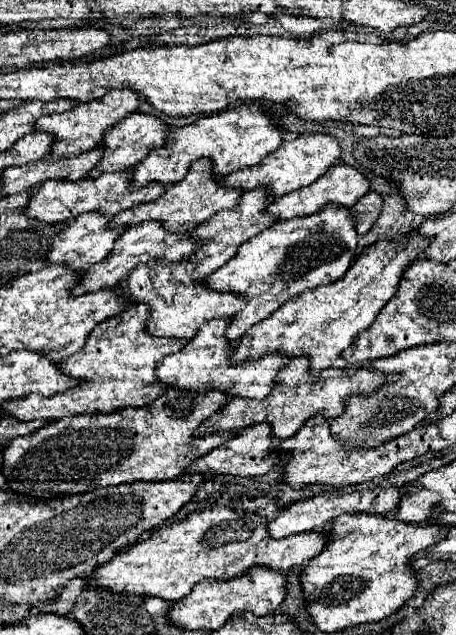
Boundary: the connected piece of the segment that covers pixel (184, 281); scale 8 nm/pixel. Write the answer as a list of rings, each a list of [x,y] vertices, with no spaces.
[[[153,259],[145,267],[137,267],[129,277],[127,285],[117,285],[117,291],[129,295],[135,303],[149,303],[153,311],[153,321],[149,323],[149,333],[157,337],[187,337],[191,339],[203,323],[211,319],[233,317],[239,307],[245,303],[245,295],[209,291],[205,281],[193,281],[193,263],[189,261],[173,261],[167,263],[165,259]]]

